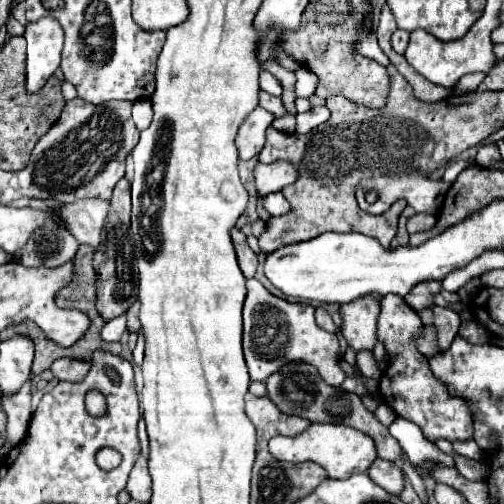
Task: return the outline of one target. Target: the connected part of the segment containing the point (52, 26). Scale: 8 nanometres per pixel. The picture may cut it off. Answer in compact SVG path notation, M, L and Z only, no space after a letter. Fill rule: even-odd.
M42 17L42 21L26 25L24 39L28 41L24 87L26 87L26 93L34 95L60 67L64 33L56 19Z

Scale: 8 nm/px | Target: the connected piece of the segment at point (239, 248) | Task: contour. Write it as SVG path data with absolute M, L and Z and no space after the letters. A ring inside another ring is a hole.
M232 229L232 241L234 241L238 265L240 265L242 273L244 273L244 277L246 277L246 279L254 277L256 267L258 267L258 257L256 257L256 253L248 247L246 235L244 235L240 229Z

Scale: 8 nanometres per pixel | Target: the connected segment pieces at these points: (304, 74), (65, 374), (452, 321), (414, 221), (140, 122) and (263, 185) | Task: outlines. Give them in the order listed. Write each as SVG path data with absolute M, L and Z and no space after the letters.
M298 69L298 81L296 81L296 97L310 97L318 87L318 77L310 73L308 69Z
M56 359L50 367L54 379L58 381L70 381L70 383L78 383L86 377L90 365L84 361L74 361L74 359Z
M438 305L432 311L434 311L434 327L438 329L438 347L442 351L446 351L462 325L462 317L458 313L454 313L446 307L438 307Z
M416 213L416 215L412 215L412 217L408 219L406 229L408 229L408 233L418 233L418 231L426 231L426 229L430 229L434 223L436 223L436 213L432 213L432 215Z
M138 99L134 101L134 107L132 107L132 119L136 123L136 127L142 131L150 125L152 121L152 107L150 107L150 99Z
M276 161L270 165L258 163L254 169L254 177L256 177L256 187L260 195L268 195L274 191L280 191L282 187L290 185L296 181L296 169L292 163L286 161Z

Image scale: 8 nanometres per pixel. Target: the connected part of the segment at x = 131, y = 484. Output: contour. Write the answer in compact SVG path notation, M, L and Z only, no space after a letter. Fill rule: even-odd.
M140 419L138 423L138 437L140 437L140 443L142 443L142 453L138 457L138 461L134 463L132 467L132 473L130 473L130 479L128 479L128 493L132 499L138 499L138 501L150 501L150 495L152 495L152 481L150 481L150 475L148 475L148 435L146 435L146 423Z

